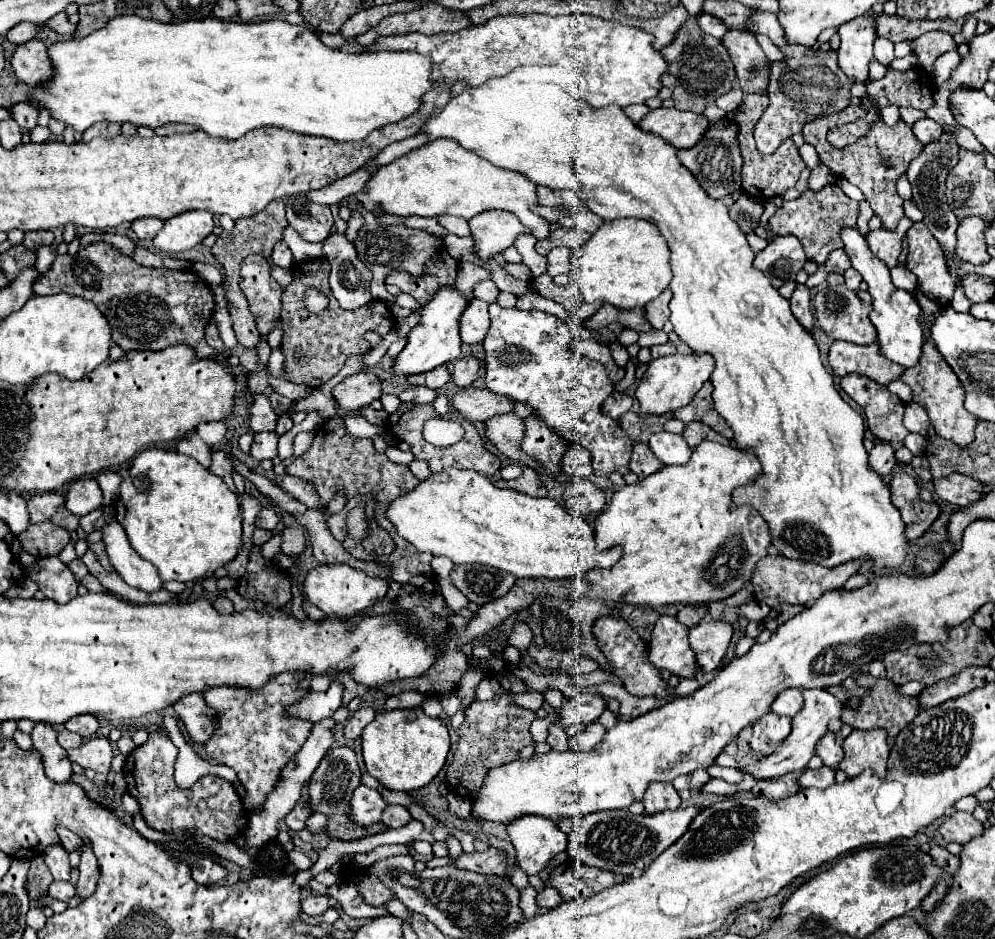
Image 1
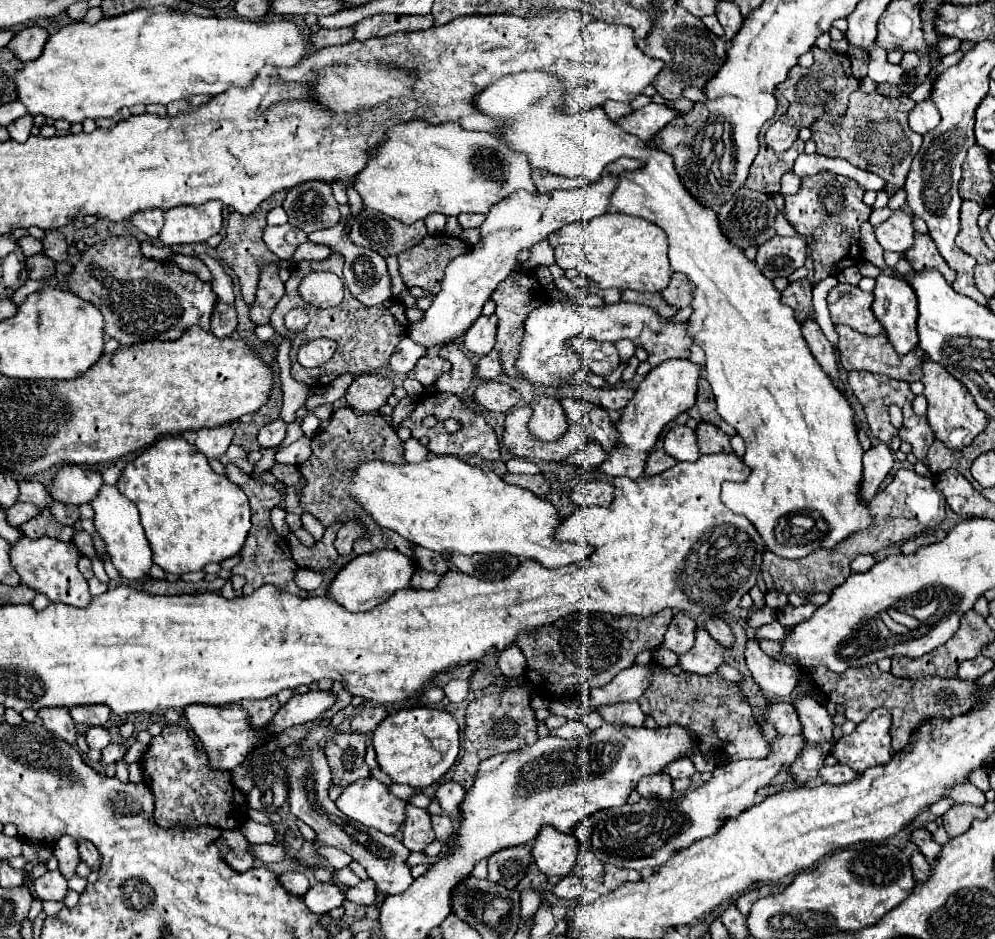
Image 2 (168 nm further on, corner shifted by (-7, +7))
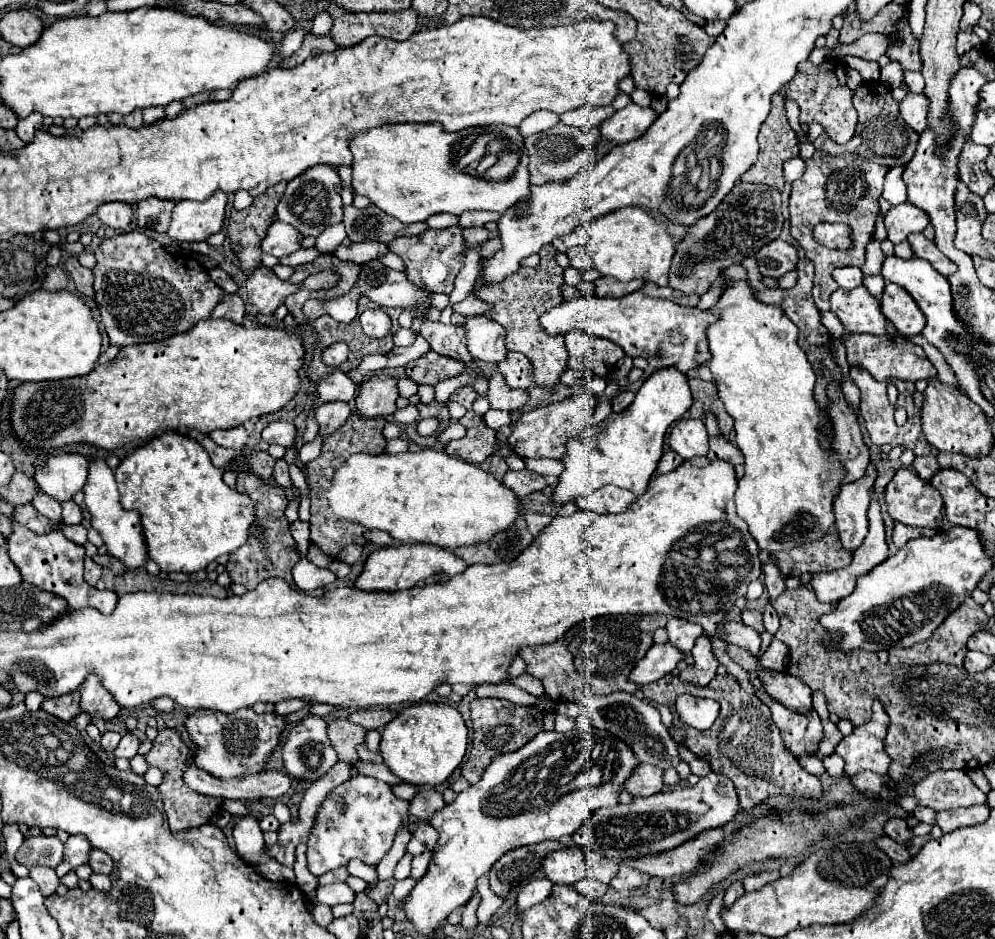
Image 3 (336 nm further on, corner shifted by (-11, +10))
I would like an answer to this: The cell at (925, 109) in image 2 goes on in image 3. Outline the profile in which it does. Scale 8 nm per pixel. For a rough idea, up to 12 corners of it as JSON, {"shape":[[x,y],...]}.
{"shape":[[925,93],[901,101],[901,117],[917,133],[927,129]]}

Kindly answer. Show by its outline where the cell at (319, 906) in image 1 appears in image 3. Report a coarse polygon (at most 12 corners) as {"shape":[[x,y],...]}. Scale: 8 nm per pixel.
{"shape":[[347,883],[317,887],[315,899],[323,905],[353,903]]}

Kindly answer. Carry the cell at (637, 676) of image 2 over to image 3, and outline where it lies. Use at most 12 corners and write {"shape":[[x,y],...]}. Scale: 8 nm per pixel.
{"shape":[[671,643],[653,645],[631,669],[637,685],[671,673],[681,651]]}

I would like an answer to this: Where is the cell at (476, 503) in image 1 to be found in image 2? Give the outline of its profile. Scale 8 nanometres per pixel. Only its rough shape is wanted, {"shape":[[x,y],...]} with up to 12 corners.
{"shape":[[455,456],[365,460],[345,490],[379,528],[433,552],[547,568],[549,500]]}

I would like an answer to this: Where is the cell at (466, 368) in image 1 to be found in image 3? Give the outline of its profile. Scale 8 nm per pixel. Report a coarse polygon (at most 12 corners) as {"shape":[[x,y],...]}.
{"shape":[[509,351],[497,363],[509,387],[533,387],[531,363],[523,353]]}

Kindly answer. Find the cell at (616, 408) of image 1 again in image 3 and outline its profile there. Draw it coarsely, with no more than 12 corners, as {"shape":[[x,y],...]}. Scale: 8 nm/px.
{"shape":[[623,389],[613,397],[613,411],[627,409],[635,393],[631,389]]}

